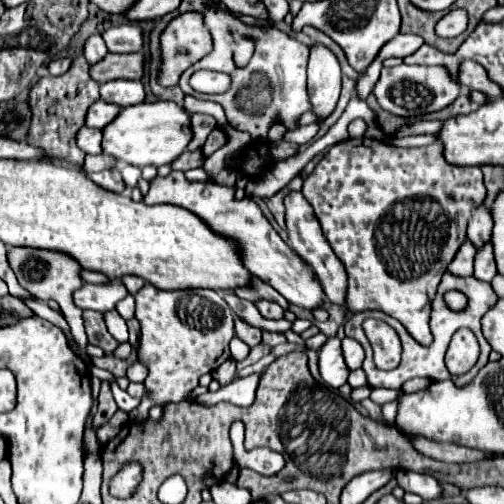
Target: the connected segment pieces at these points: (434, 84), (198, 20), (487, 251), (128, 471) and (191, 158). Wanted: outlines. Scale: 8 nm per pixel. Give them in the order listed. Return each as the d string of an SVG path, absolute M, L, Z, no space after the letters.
M392 66L382 68L382 74L372 90L380 108L402 118L420 118L430 112L438 112L452 104L460 94L460 84L450 78L450 74L440 66Z
M198 12L176 16L160 40L164 58L160 72L162 86L178 84L180 74L212 50L212 38L204 26L204 14Z
M492 244L484 246L484 250L478 250L476 262L474 262L474 276L490 282L496 276L496 264L494 264L494 254L492 254Z
M126 464L110 484L110 492L116 498L128 498L142 480L142 468L138 464Z
M184 152L184 154L172 164L172 168L186 172L186 170L190 170L190 168L200 168L200 166L204 164L204 160L206 160L206 156L204 156L202 152Z

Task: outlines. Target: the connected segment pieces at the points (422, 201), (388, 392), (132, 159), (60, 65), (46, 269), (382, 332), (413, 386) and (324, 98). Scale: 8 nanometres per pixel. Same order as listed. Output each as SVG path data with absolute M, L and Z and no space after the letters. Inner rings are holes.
M350 138L350 140L344 140L340 144L334 144L324 154L324 158L316 164L314 172L304 180L304 192L302 192L308 198L308 202L312 204L314 212L318 214L318 220L320 220L322 230L324 230L324 236L328 238L334 254L340 258L340 262L346 268L346 274L348 274L348 292L346 292L344 308L348 312L382 310L382 312L390 314L392 318L400 320L408 328L410 336L416 342L424 344L424 346L432 344L432 332L428 328L428 320L430 320L430 300L436 294L436 288L440 284L442 274L446 272L448 264L452 262L454 254L458 252L458 248L464 242L466 224L468 224L468 218L472 214L472 208L476 208L478 204L482 204L484 198L486 198L486 188L482 184L482 172L480 172L480 168L478 166L452 166L452 164L448 164L446 158L444 158L442 148L444 146L440 146L440 142L434 142L430 146L420 146L420 148L398 148L398 146L392 146L390 142L384 142L384 140Z
M374 388L370 394L370 399L379 405L396 400L399 396L398 390L387 388Z
M160 100L122 108L116 120L104 128L102 148L104 154L114 156L116 160L144 168L144 166L172 164L186 150L190 140L192 140L190 114L176 102Z
M58 58L58 60L52 60L48 64L48 72L52 76L60 76L60 74L64 74L68 70L68 66L70 66L70 60L68 58Z
M8 248L8 260L10 260L10 266L16 272L16 278L18 278L22 288L32 292L40 300L50 300L52 298L60 304L60 310L62 310L66 322L72 328L72 336L84 352L88 340L86 340L86 332L84 332L82 310L76 308L76 304L72 302L74 290L78 290L82 286L80 266L68 254L52 252L52 250L34 250L34 248Z
M366 320L362 324L366 338L372 344L374 350L374 362L378 368L382 370L392 370L398 366L400 362L400 354L402 354L402 346L400 346L400 338L396 334L396 330L392 326L388 326L382 320Z
M414 378L414 380L408 380L400 390L404 394L414 394L414 392L420 392L420 390L424 390L428 386L430 386L430 382L426 378Z
M320 42L310 46L308 62L308 94L314 114L322 120L336 108L342 86L342 70L338 58Z

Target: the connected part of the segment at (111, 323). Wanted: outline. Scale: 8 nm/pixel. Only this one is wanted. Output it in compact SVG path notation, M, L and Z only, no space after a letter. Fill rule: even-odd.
M116 310L104 312L104 318L106 318L108 332L110 332L118 342L128 342L128 328L126 328L126 320L124 320Z

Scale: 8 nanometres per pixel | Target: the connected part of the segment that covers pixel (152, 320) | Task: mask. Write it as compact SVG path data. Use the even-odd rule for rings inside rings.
M146 284L136 294L136 318L142 326L138 362L148 368L148 378L144 380L146 396L142 396L130 418L144 422L148 420L150 408L188 400L188 392L198 386L198 378L216 370L224 360L230 358L229 343L234 336L234 314L226 300L214 290L196 288L168 292Z

